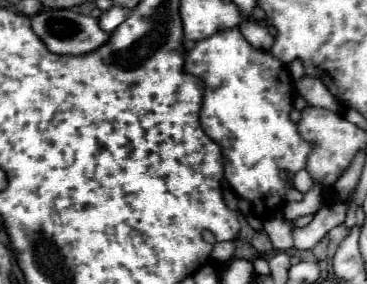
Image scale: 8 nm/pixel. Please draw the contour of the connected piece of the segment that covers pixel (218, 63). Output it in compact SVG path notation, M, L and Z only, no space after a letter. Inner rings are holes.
M236 26L234 30L220 30L218 34L196 42L196 46L186 52L186 72L202 78L206 84L200 122L206 134L222 148L224 178L232 186L234 194L250 204L258 220L274 218L274 214L286 204L286 192L292 184L290 176L294 176L306 166L308 154L314 148L314 144L310 144L298 134L298 126L290 120L294 82L288 72L288 66L278 62L278 58L274 58L270 52L256 50L252 44L248 44L240 28ZM280 172L286 172L288 178L280 178Z

